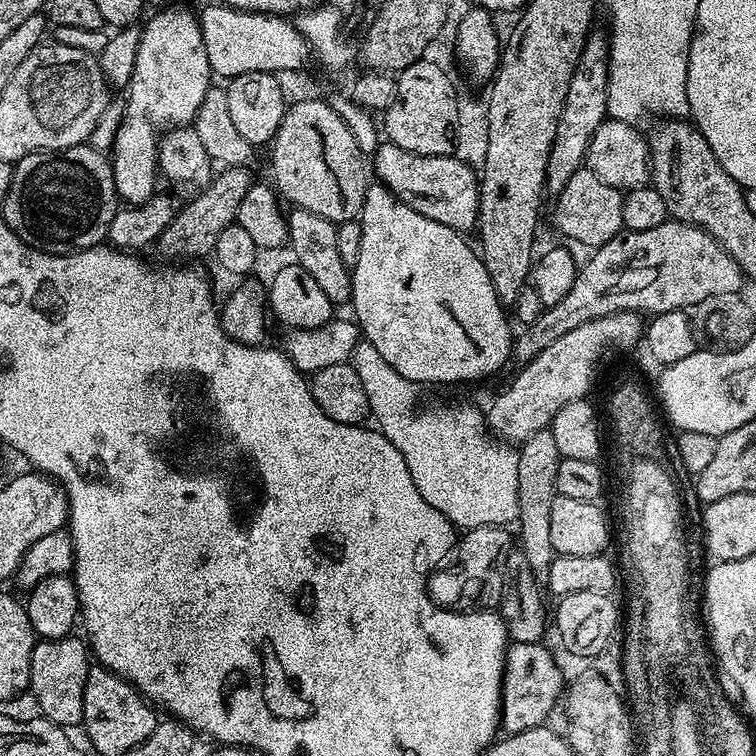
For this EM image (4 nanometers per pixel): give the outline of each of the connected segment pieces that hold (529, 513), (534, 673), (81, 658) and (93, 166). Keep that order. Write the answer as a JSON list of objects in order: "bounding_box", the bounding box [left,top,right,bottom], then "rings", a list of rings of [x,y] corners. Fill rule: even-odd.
[{"bounding_box":[518,427,561,578],"rings":[[[551,427],[530,434],[530,438],[526,438],[518,448],[518,548],[524,551],[524,560],[528,563],[525,564],[527,571],[537,578],[547,577],[554,555],[550,542],[550,510],[557,495],[556,479],[561,459]]]},{"bounding_box":[500,642,566,733],"rings":[[[512,642],[508,645],[508,656],[504,659],[504,685],[500,688],[500,722],[505,733],[541,727],[552,707],[561,703],[566,688],[564,672],[544,647],[543,643]]]},{"bounding_box":[30,634,90,730],"rings":[[[69,634],[57,640],[37,639],[30,658],[30,696],[40,707],[39,715],[65,730],[83,725],[82,694],[86,694],[86,674],[90,667],[90,649],[79,635]]]},{"bounding_box":[2,142,118,252],"rings":[[[85,142],[60,152],[31,152],[15,161],[9,192],[2,203],[2,218],[22,242],[45,252],[81,252],[84,248],[103,245],[118,209],[112,161],[103,151]]]}]

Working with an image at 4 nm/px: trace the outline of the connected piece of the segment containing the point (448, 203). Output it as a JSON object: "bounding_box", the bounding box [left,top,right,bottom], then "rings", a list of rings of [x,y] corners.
{"bounding_box":[374,142,480,234],"rings":[[[384,142],[377,147],[374,153],[374,176],[385,188],[390,189],[401,202],[410,206],[418,214],[438,222],[442,226],[450,226],[455,232],[468,234],[476,228],[476,215],[480,205],[480,185],[477,173],[472,173],[472,168],[464,160],[459,160],[459,155],[427,156],[414,154],[410,150],[402,150],[402,146]]]}

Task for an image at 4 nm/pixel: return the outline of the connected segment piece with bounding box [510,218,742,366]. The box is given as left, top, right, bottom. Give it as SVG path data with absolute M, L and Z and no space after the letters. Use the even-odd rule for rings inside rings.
M667 219L662 226L654 226L654 230L638 230L637 232L621 231L620 235L610 238L600 248L591 253L588 261L579 265L574 286L566 293L562 302L554 302L554 306L545 308L536 321L523 329L521 336L512 341L511 363L523 366L533 360L550 342L562 338L562 334L570 334L582 322L590 322L594 318L602 318L614 312L639 312L655 314L658 312L679 312L692 310L695 304L703 300L715 301L718 296L735 296L741 290L742 273L738 262L723 248L706 230L696 228L692 224L684 224L681 220Z

